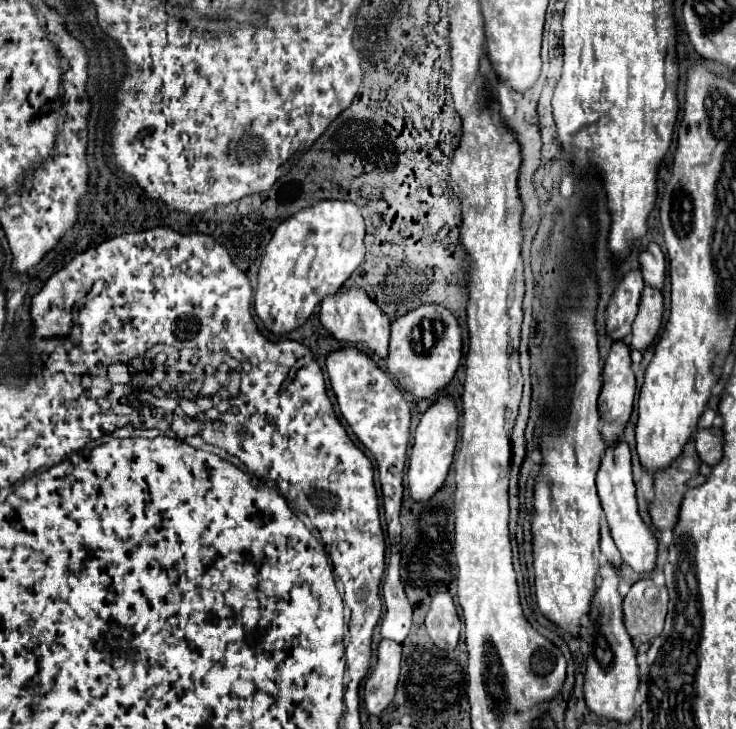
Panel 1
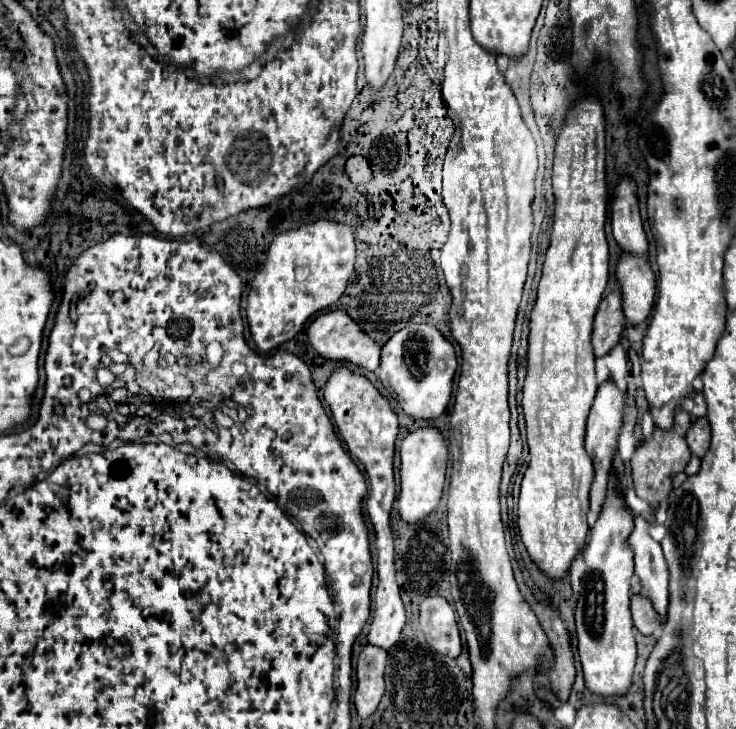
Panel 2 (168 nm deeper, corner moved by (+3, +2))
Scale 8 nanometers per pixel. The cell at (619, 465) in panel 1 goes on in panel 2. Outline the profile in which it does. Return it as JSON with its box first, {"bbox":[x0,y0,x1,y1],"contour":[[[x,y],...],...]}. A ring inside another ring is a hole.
{"bbox":[629,515,669,625],"contour":[[[635,515],[635,529],[629,537],[629,545],[635,551],[635,573],[641,579],[643,593],[649,597],[653,609],[659,613],[661,625],[667,621],[669,607],[669,571],[663,559],[661,545],[647,533],[647,521]]]}

